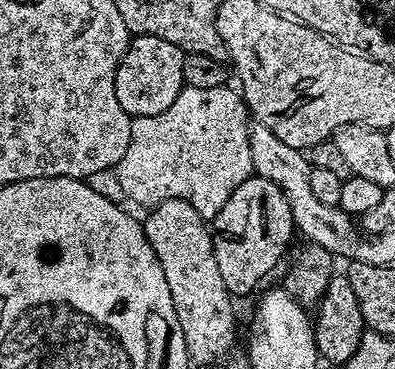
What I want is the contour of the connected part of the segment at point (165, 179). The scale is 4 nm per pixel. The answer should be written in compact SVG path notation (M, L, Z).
M217 85L216 87L184 87L176 95L176 99L165 109L151 117L135 117L129 123L130 134L124 137L124 152L119 156L116 164L113 166L112 173L118 176L118 185L122 188L122 193L130 201L135 201L138 205L146 205L145 207L153 207L159 205L162 201L167 201L170 197L175 197L181 201L187 201L203 218L213 218L218 212L219 207L226 201L226 196L231 193L238 182L244 176L244 157L240 152L240 141L234 138L234 101L236 105L236 93L233 88L226 85Z

